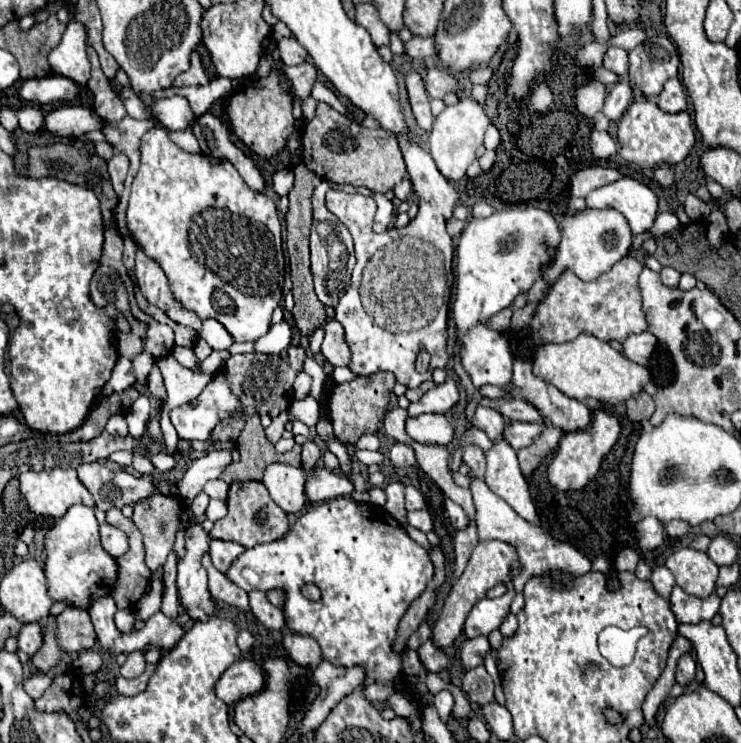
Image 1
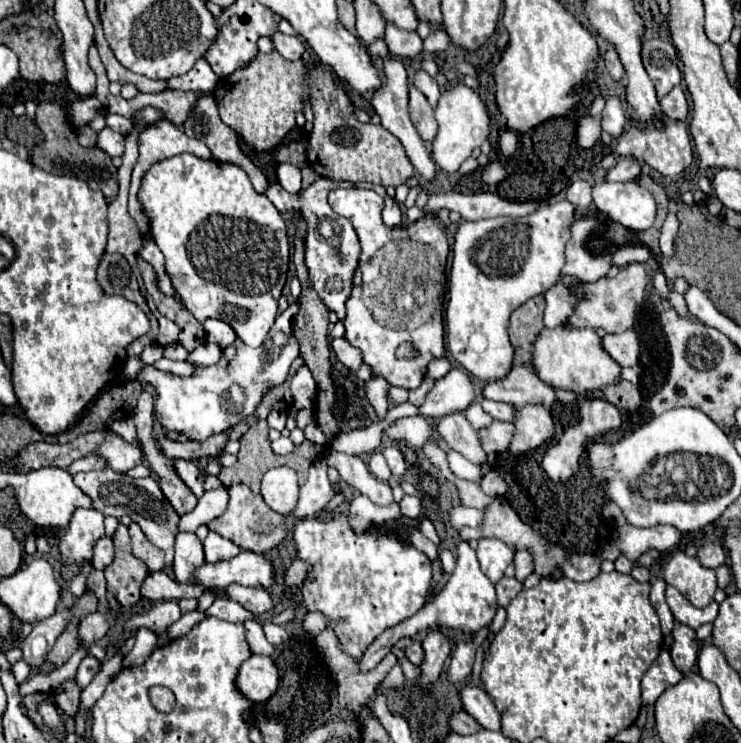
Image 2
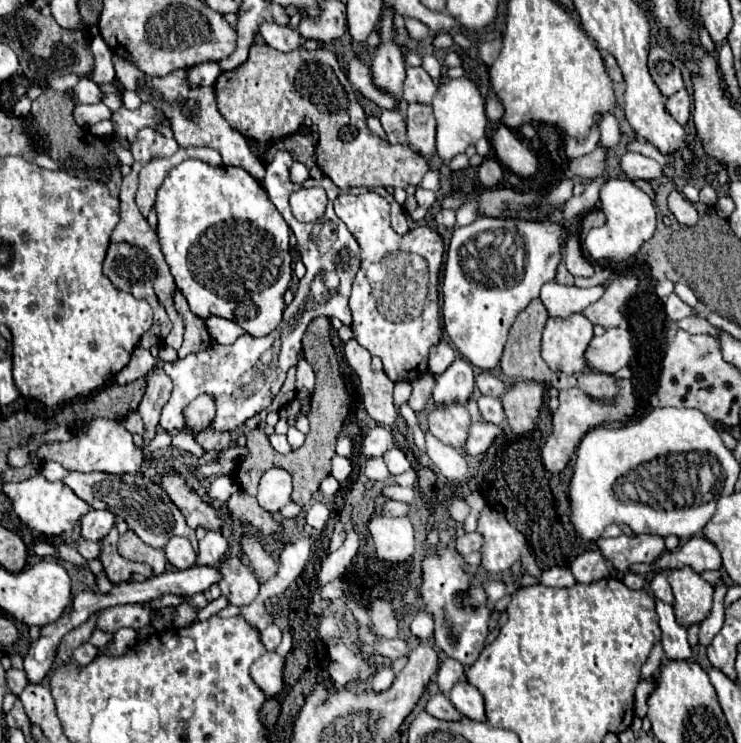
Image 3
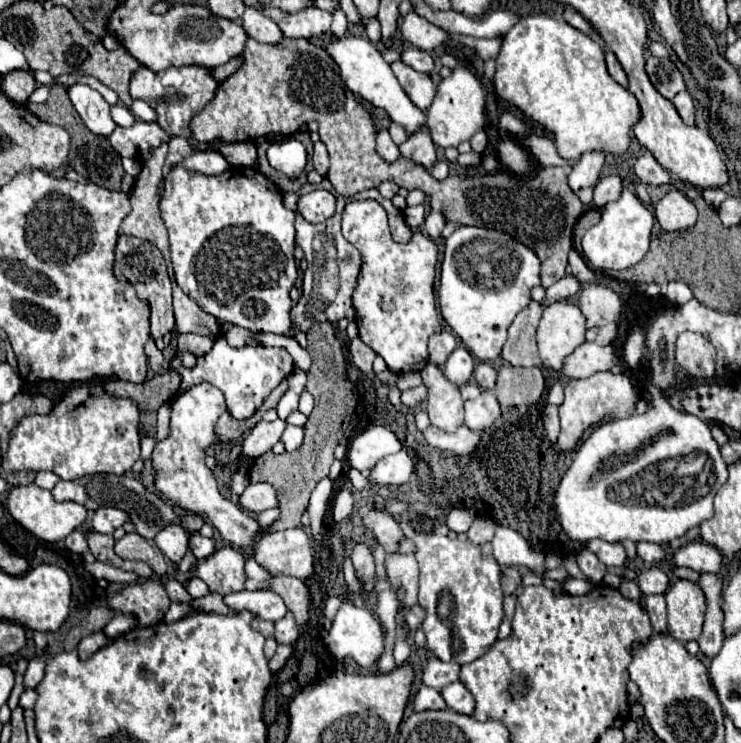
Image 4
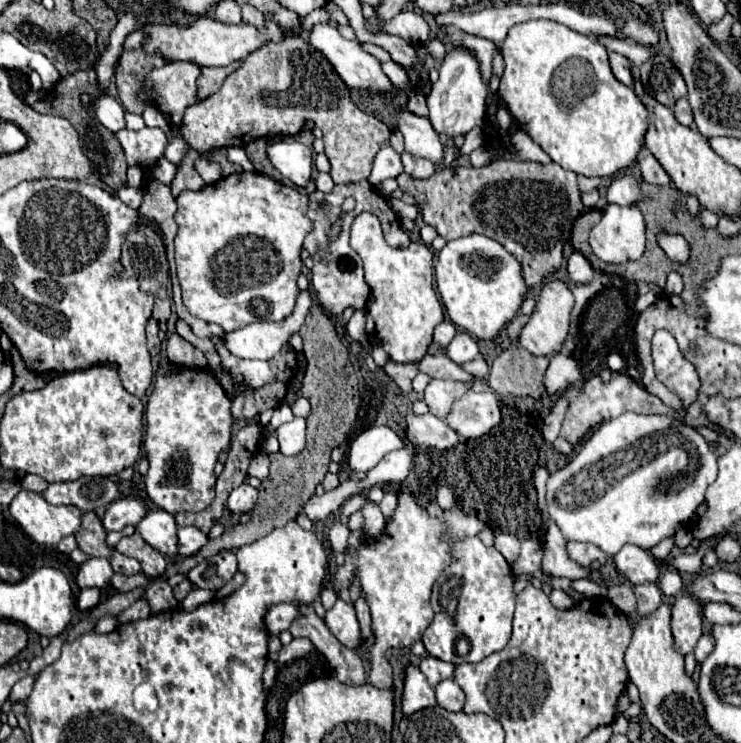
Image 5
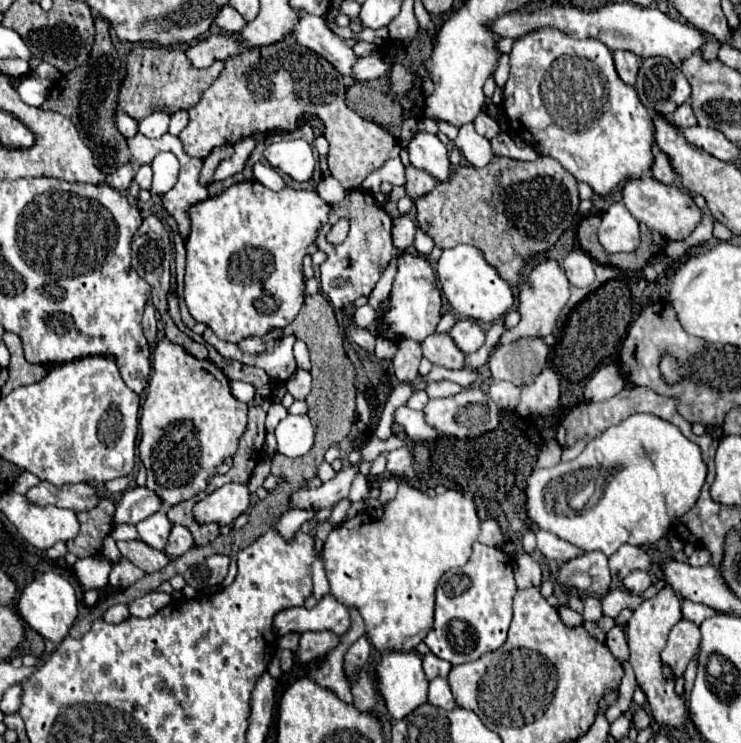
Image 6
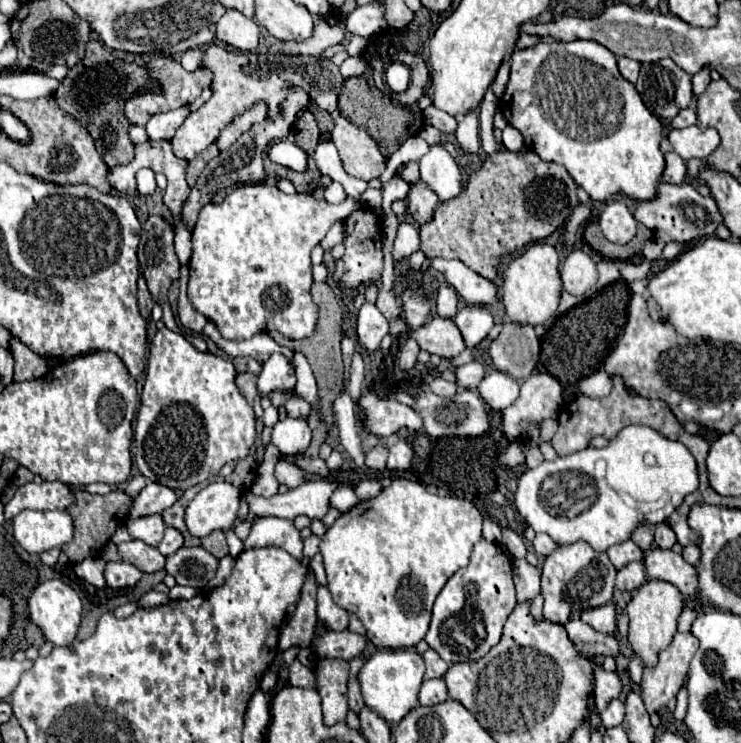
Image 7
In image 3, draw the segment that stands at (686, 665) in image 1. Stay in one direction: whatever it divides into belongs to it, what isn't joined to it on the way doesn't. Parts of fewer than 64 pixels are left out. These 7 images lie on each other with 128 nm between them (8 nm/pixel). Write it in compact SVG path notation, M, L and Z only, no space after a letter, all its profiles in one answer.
M656 600L656 614L660 618L660 630L662 630L662 648L668 658L680 658L688 660L694 656L694 650L688 644L686 630L676 622L674 610L670 604L664 604L662 600Z

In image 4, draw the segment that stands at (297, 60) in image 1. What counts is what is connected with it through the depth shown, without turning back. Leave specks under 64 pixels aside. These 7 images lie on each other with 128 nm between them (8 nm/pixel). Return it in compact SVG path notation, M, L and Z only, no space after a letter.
M246 8L240 20L242 20L242 26L246 28L248 36L258 40L258 42L276 44L282 40L280 28L270 18L266 18L262 12L258 12L254 8Z

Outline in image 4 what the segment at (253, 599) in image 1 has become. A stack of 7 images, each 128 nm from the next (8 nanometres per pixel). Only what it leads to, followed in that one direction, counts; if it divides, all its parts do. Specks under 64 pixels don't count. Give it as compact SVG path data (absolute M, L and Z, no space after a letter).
M232 546L218 548L212 556L196 564L194 576L204 580L210 592L222 596L244 590L244 556Z

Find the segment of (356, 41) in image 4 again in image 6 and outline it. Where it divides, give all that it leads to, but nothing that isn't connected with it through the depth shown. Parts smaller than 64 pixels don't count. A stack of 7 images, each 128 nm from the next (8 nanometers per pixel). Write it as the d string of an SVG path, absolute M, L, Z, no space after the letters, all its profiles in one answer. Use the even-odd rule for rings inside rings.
M306 12L298 14L298 22L292 30L296 42L320 56L324 56L342 76L352 74L352 66L356 62L356 54L346 42L336 36L328 26L326 20L320 16L312 16ZM416 134L410 144L410 162L414 168L432 174L438 182L448 182L452 176L448 150L434 134Z

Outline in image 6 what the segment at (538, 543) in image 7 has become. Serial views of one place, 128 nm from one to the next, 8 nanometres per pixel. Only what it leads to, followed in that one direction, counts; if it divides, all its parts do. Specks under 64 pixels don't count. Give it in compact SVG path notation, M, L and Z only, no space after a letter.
M538 532L538 550L542 552L542 556L546 556L548 560L554 560L554 562L564 562L564 560L570 560L578 554L582 554L580 548L560 540L558 536L554 536L552 532Z

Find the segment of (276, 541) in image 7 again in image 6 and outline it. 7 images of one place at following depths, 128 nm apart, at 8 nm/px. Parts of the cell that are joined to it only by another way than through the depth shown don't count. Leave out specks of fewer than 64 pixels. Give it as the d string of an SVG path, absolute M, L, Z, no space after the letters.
M292 508L292 510L284 512L284 514L278 518L278 522L274 524L274 530L276 530L284 540L292 540L292 536L300 530L300 526L302 526L306 520L310 520L312 516L314 516L314 510L296 510L296 508Z

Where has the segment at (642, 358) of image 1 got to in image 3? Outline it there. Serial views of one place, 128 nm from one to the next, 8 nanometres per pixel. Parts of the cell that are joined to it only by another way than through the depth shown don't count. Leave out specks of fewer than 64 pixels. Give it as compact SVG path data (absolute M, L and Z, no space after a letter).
M610 328L602 336L594 336L584 360L590 370L600 374L614 374L616 370L628 366L632 358L630 334L624 328Z

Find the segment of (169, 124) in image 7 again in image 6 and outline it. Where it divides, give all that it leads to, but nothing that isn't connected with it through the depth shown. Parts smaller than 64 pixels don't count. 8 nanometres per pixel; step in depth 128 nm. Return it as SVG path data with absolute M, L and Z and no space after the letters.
M154 112L148 118L140 120L138 128L148 138L160 138L162 134L168 132L168 122L170 122L170 116L166 112Z

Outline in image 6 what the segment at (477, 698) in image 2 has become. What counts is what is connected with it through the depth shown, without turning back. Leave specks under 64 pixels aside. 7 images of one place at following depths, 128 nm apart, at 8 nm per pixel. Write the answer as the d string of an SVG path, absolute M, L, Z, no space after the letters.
M436 678L436 680L430 682L430 686L428 686L428 702L438 706L438 708L444 708L444 710L452 710L456 706L446 678Z

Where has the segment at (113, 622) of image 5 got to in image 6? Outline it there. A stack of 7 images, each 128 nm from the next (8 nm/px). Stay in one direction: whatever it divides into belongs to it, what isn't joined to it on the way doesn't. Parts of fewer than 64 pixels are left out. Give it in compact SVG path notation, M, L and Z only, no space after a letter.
M116 604L116 606L112 606L112 608L108 608L108 610L106 610L104 620L106 620L106 622L110 622L110 624L118 624L118 622L126 620L128 616L130 616L128 606L124 606L124 604Z

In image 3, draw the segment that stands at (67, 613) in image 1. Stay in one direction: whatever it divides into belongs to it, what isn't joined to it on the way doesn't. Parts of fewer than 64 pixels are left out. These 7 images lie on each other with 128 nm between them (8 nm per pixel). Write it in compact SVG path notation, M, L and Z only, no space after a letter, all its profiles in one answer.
M122 604L122 606L112 606L100 612L98 618L98 628L116 632L120 628L132 628L132 630L142 630L144 626L150 624L152 618L152 608L148 604Z

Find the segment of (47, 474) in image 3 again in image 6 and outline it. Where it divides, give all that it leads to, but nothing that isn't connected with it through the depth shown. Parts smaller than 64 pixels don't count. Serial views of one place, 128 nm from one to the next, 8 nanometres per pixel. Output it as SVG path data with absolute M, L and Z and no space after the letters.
M22 472L18 478L16 478L16 482L14 482L14 490L18 492L18 494L24 494L28 488L32 488L32 486L36 486L40 480L34 476L34 474L30 474L30 472Z

